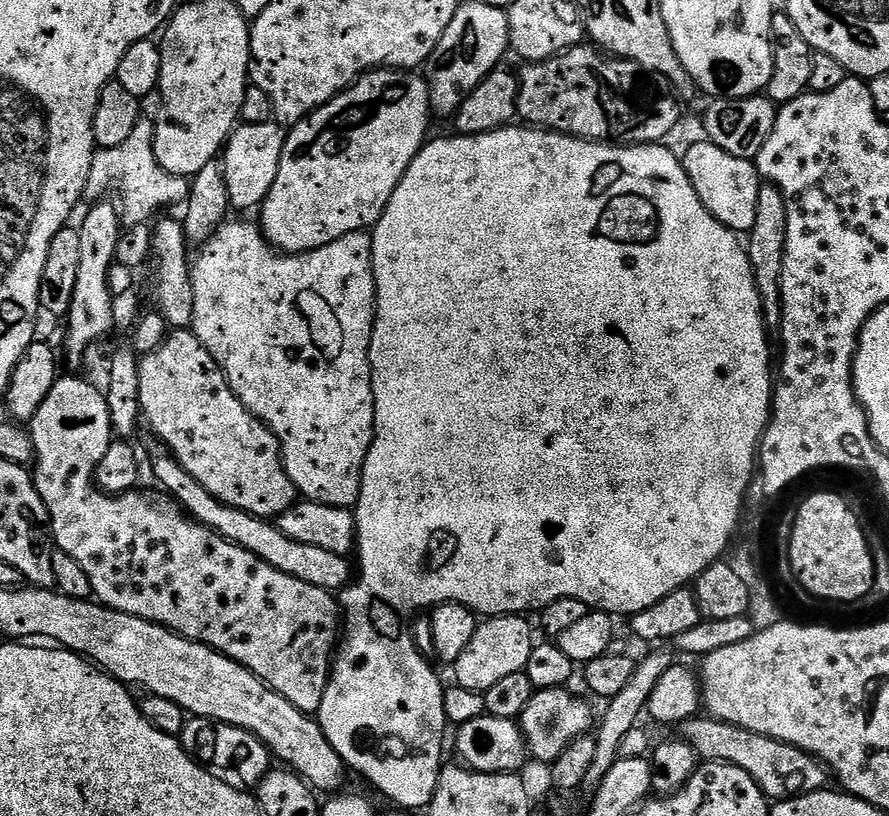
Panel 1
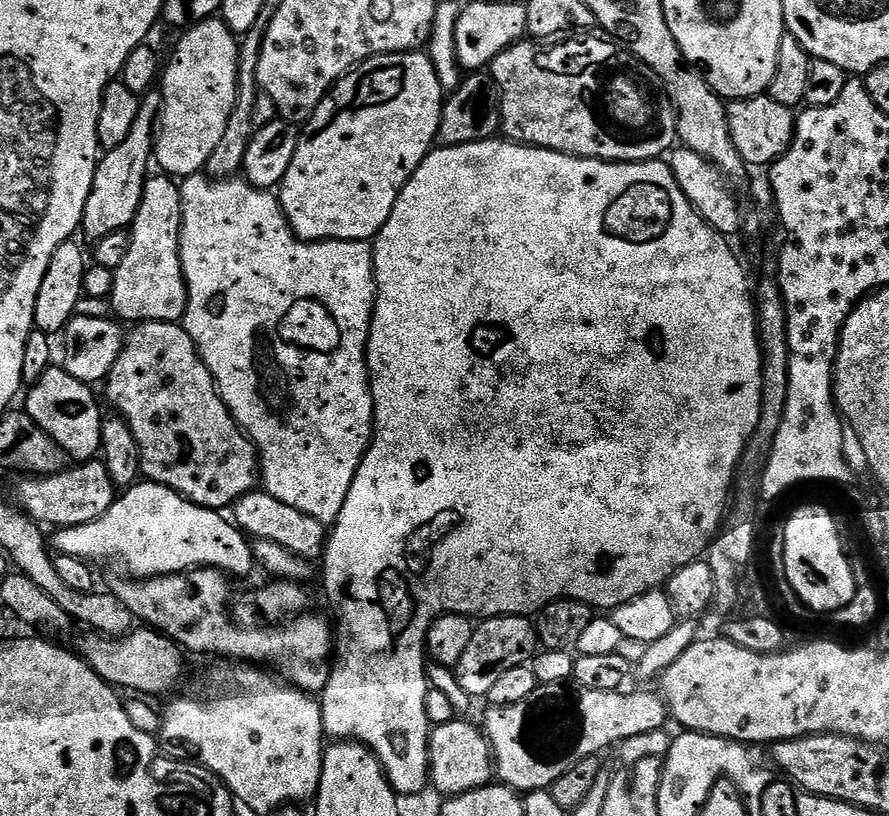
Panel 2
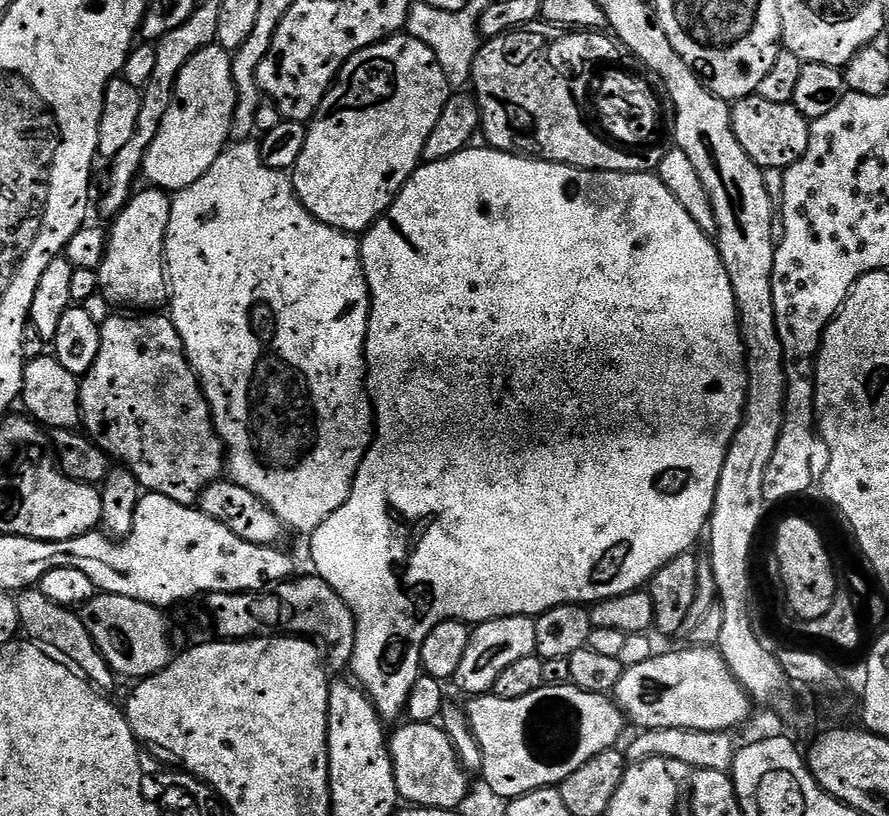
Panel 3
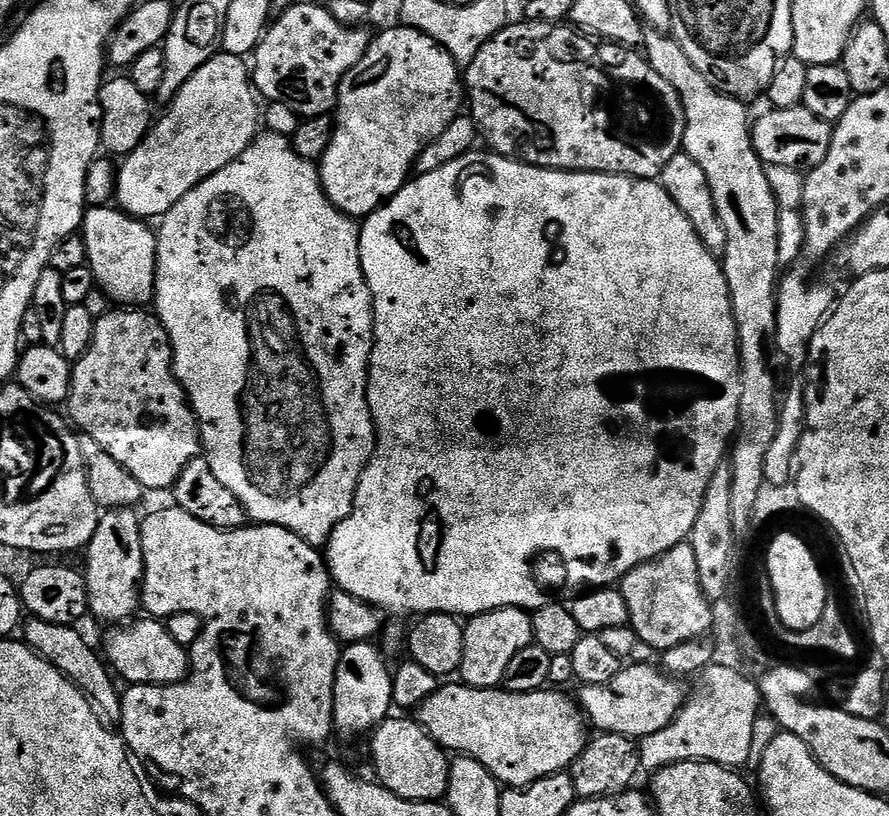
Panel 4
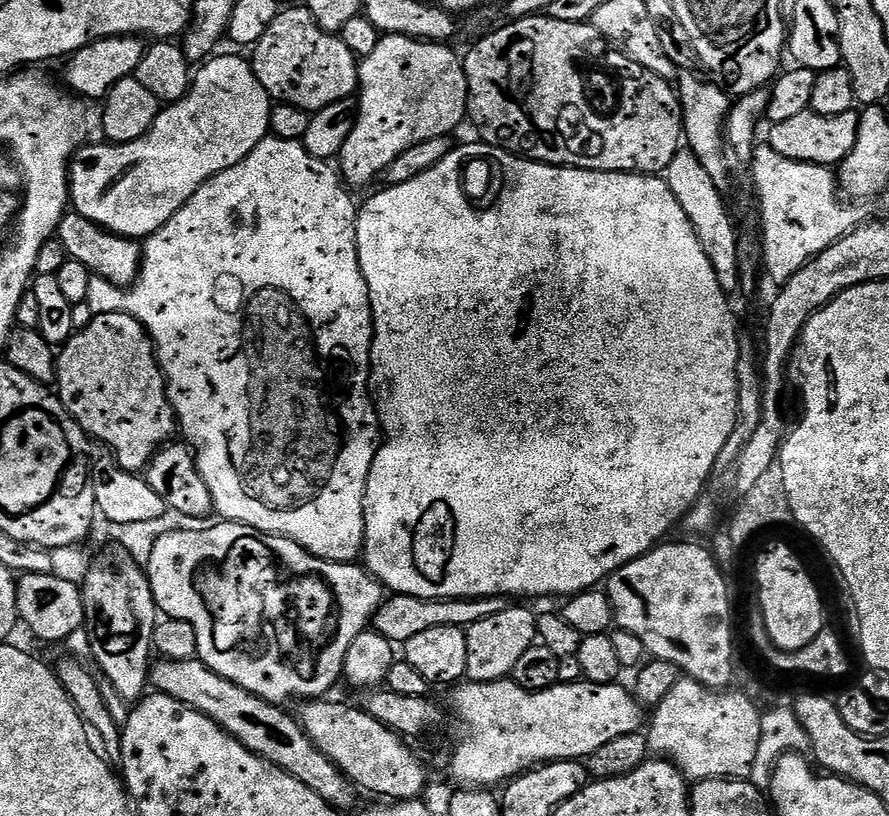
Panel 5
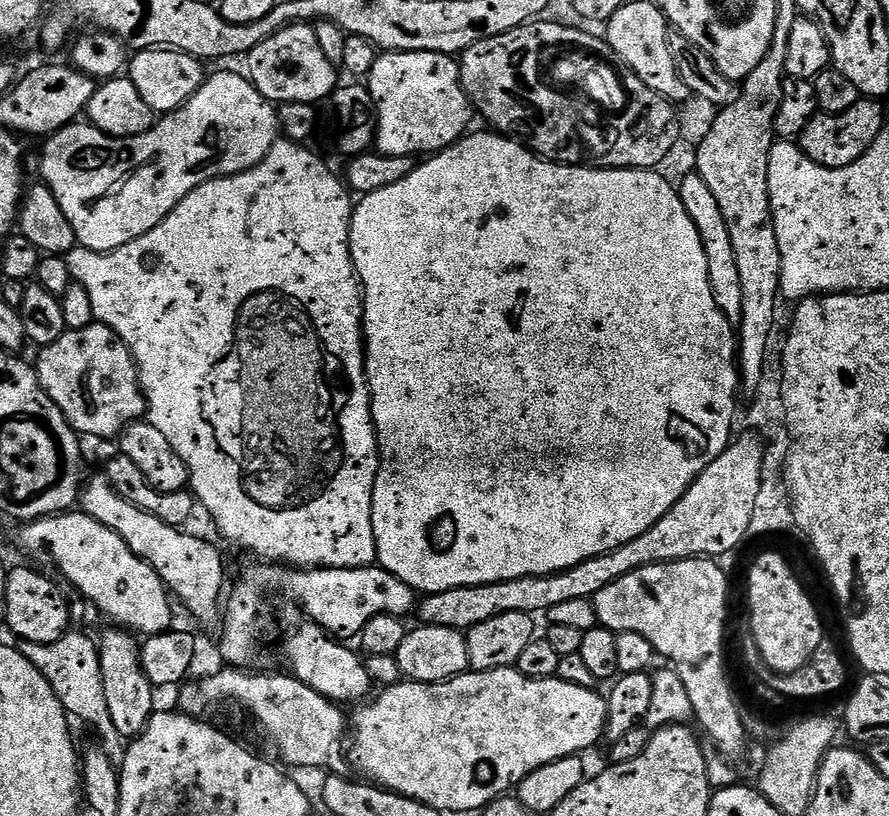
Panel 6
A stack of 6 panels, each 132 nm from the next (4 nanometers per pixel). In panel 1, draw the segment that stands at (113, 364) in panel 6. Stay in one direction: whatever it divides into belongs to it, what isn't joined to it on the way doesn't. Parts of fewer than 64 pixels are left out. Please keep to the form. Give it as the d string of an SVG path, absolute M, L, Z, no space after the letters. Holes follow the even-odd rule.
M191 330L173 331L164 337L164 340L154 351L141 359L140 373L138 374L138 390L140 391L142 420L145 425L148 423L152 427L151 435L171 452L172 457L186 470L186 474L190 474L190 478L198 481L214 498L218 498L226 506L234 506L238 510L246 510L250 514L265 518L280 516L286 510L290 510L293 504L297 503L298 493L296 487L292 485L290 478L284 473L284 463L280 457L280 443L278 442L278 438L258 417L250 414L246 410L246 406L242 406L242 402L234 394L234 390L230 390L228 379L224 377L224 372L221 370L220 364L214 362L214 358L210 358L210 354L202 346L202 342L198 342L195 332Z

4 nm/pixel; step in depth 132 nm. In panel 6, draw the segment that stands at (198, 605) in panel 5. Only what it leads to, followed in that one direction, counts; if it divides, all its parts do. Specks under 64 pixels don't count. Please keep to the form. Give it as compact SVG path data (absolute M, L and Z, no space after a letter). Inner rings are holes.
M260 562L257 563L257 568L248 568L244 572L244 577L240 580L240 585L237 586L236 589L231 589L230 599L226 604L226 611L222 616L222 629L224 628L224 633L220 636L220 652L222 655L228 659L227 663L231 665L231 667L239 668L241 670L252 670L257 667L256 663L259 662L260 659L264 656L264 643L268 640L268 635L271 634L272 631L276 628L276 616L272 613L272 595L275 592L281 592L282 595L285 596L288 600L293 600L294 603L297 604L298 607L304 608L304 612L309 621L313 624L321 624L322 627L328 631L329 634L335 634L340 638L348 638L344 636L352 636L352 638L359 637L360 631L364 629L366 626L366 622L370 622L370 618L378 618L379 616L398 616L401 618L408 618L408 615L415 613L418 608L418 593L414 591L410 586L406 586L406 582L402 582L398 577L394 574L390 574L385 570L385 568L381 568L379 566L373 566L371 568L298 568L295 566L281 566L276 562Z

